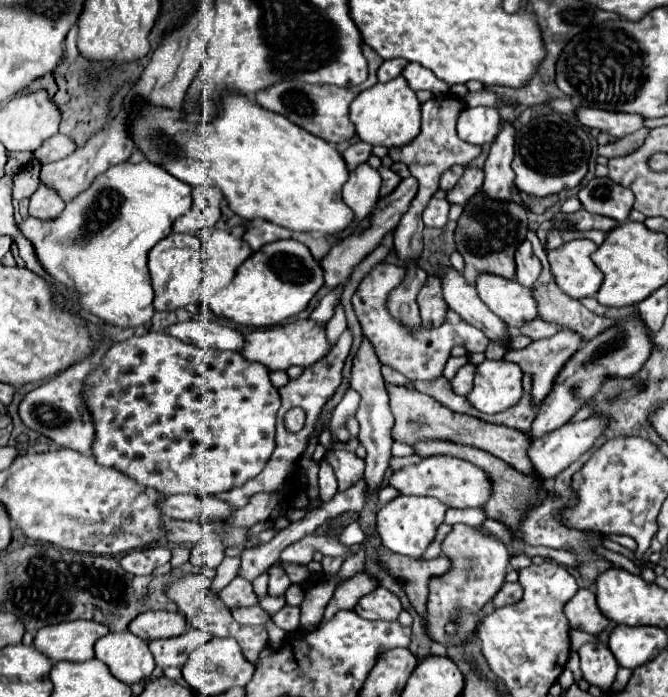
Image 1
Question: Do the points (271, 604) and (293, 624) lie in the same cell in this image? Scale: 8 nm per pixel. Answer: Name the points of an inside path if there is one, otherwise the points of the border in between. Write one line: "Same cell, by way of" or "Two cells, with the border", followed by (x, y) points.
Two cells, with the border (272, 615), (275, 615), (277, 612), (279, 612), (279, 610), (281, 610), (281, 608), (284, 608), (286, 605)

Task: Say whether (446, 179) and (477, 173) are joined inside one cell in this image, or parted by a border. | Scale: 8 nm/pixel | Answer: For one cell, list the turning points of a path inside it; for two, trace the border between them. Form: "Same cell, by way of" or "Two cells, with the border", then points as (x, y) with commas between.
Two cells, with the border (448, 191), (452, 190), (455, 187), (455, 184), (457, 184), (457, 182), (461, 179), (461, 176), (464, 174), (464, 167)

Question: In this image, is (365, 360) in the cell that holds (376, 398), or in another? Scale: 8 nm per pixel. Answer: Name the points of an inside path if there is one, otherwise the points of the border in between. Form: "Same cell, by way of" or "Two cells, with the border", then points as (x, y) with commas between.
Same cell, by way of (369, 380)

